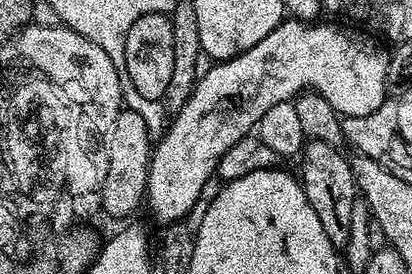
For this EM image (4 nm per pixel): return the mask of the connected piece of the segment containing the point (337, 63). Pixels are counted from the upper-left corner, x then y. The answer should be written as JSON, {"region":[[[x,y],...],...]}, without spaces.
{"region":[[[285,19],[276,26],[274,31],[270,31],[270,35],[266,35],[266,39],[262,39],[254,47],[250,47],[244,53],[240,53],[237,57],[231,57],[229,61],[221,61],[213,64],[213,69],[208,69],[199,74],[198,80],[193,87],[192,94],[184,103],[184,106],[177,110],[176,119],[165,128],[164,136],[155,142],[152,151],[152,165],[148,169],[148,192],[146,194],[147,208],[152,208],[152,213],[161,223],[183,222],[191,208],[198,201],[198,195],[202,192],[202,187],[206,182],[213,180],[214,174],[219,167],[219,161],[233,147],[234,143],[238,143],[243,137],[249,136],[259,126],[262,115],[266,115],[266,111],[270,111],[270,107],[274,107],[274,103],[282,103],[283,101],[292,101],[305,91],[311,91],[322,95],[322,99],[326,99],[326,103],[330,103],[330,107],[334,107],[336,112],[344,117],[361,117],[362,115],[370,115],[370,111],[378,111],[378,107],[382,107],[382,103],[386,99],[384,93],[390,88],[388,80],[388,57],[380,54],[374,46],[368,41],[363,41],[360,37],[355,37],[352,33],[347,33],[344,29],[339,29],[336,25],[320,25],[321,23],[305,24],[303,21],[295,19]]]}

